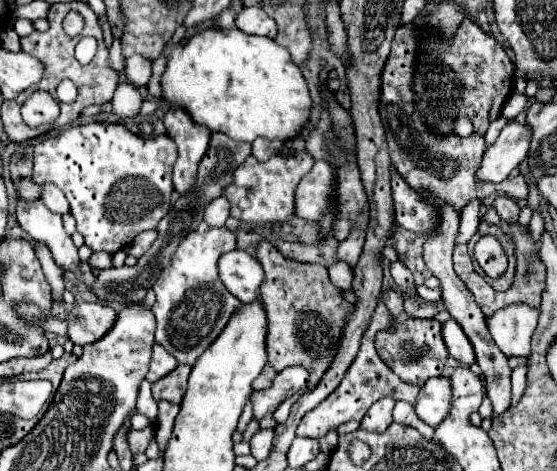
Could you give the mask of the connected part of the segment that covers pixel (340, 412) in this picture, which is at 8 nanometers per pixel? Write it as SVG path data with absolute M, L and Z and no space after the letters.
M383 301L377 303L377 309L373 313L373 319L363 335L363 341L361 341L361 349L353 361L353 365L347 369L341 385L327 397L323 399L315 409L311 409L309 413L305 413L305 417L301 419L299 427L297 427L297 437L309 437L309 439L321 439L325 437L329 431L337 429L339 425L347 423L347 421L361 421L365 417L365 413L369 411L369 407L379 401L381 397L393 397L393 399L403 399L407 403L415 403L415 397L419 393L419 387L415 385L409 385L405 381L401 381L383 361L381 357L377 355L375 347L373 347L373 341L375 341L375 335L379 331L387 331L391 329L393 325L393 315L387 311L387 307L383 305Z

